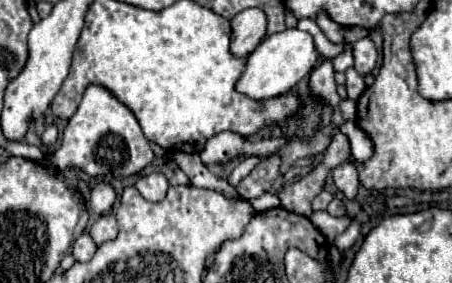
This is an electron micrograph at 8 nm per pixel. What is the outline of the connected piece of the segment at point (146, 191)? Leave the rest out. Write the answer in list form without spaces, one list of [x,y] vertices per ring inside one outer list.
[[[151,173],[147,177],[139,177],[135,187],[147,201],[163,201],[169,189],[169,181],[163,173]]]

